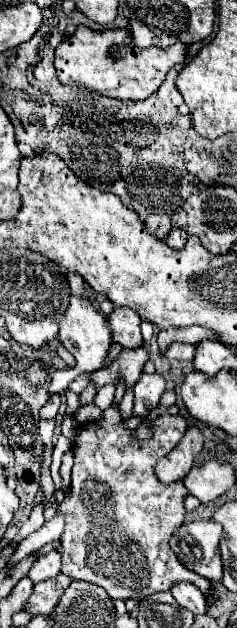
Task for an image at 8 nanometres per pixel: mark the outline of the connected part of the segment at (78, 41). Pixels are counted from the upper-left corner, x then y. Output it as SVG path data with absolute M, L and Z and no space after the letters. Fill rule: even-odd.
M77 27L77 31L55 49L55 69L63 85L77 83L97 91L99 95L121 101L143 101L151 97L163 83L167 71L183 61L185 45L171 45L169 49L137 49L127 29L93 31L87 27Z

